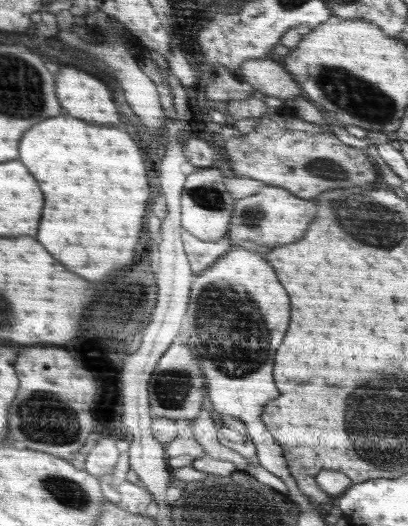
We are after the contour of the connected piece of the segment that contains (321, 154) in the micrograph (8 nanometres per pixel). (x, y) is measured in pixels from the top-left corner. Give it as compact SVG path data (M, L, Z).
M279 111L260 116L253 131L226 139L224 147L236 175L282 187L301 199L315 200L326 190L376 184L378 181L374 165L360 153L360 149L356 153L356 149L344 145L334 134L324 132L314 123L298 117L285 117Z

